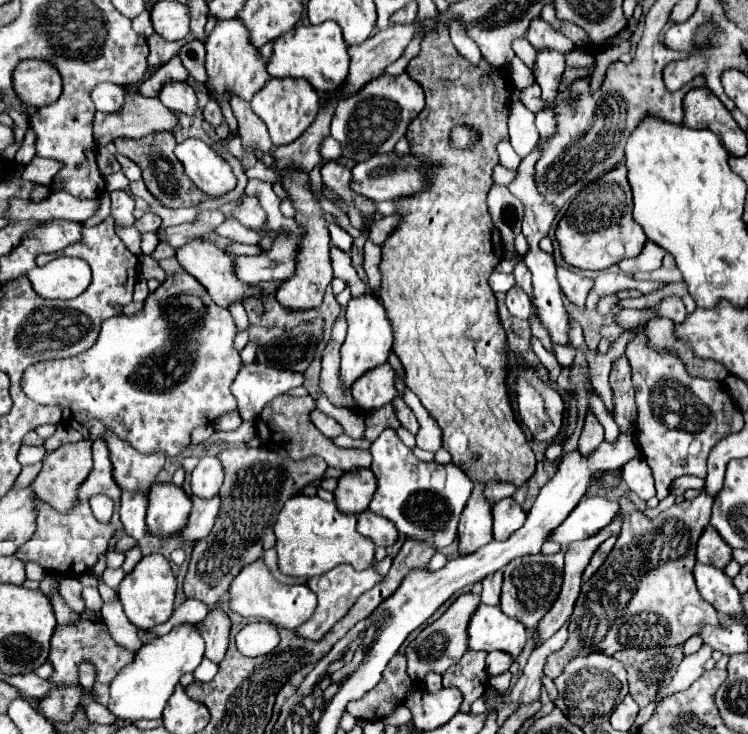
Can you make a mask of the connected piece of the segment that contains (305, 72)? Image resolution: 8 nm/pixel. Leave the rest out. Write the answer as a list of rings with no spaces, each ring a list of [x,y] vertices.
[[[326,21],[320,25],[296,27],[274,39],[272,57],[268,61],[268,73],[272,77],[306,79],[308,83],[312,83],[312,87],[316,87],[318,93],[340,87],[348,75],[348,47],[342,39],[338,23]]]

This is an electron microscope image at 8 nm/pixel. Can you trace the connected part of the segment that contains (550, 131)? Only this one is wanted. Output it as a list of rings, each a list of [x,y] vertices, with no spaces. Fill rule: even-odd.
[[[546,109],[536,115],[536,127],[540,131],[540,139],[554,135],[554,113],[552,109]]]

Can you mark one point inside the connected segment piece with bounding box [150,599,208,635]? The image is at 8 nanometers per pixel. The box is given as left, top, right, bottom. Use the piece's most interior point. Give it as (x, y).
(192, 611)

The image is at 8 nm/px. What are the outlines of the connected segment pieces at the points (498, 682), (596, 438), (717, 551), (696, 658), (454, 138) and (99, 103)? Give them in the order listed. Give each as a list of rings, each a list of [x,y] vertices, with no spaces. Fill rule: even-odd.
[[[506,671],[506,673],[502,673],[502,675],[496,675],[496,677],[490,677],[490,685],[492,687],[496,687],[500,693],[504,693],[504,691],[508,691],[508,687],[510,687],[510,673]]]
[[[588,405],[586,419],[584,419],[584,427],[582,427],[582,433],[580,433],[580,439],[578,439],[578,451],[584,457],[588,457],[602,441],[604,441],[604,427],[596,419],[592,407]]]
[[[708,525],[698,541],[696,559],[700,563],[724,569],[732,561],[732,547],[728,547],[728,543],[724,543],[724,539],[718,535],[718,531]]]
[[[704,643],[698,653],[684,657],[684,661],[680,663],[680,667],[678,667],[672,683],[670,683],[664,691],[660,691],[660,693],[656,695],[656,699],[658,699],[660,695],[662,695],[662,697],[664,697],[664,695],[672,695],[672,693],[676,693],[676,691],[682,691],[682,689],[690,687],[690,683],[696,681],[696,679],[704,673],[704,663],[706,663],[708,659],[712,659],[712,647],[708,647],[708,643]]]
[[[460,125],[460,127],[454,127],[452,133],[450,133],[450,145],[454,149],[472,149],[476,143],[480,141],[480,135],[476,131],[476,127],[468,127],[468,125]]]
[[[100,83],[92,91],[92,101],[94,101],[94,105],[96,105],[98,111],[112,113],[112,111],[118,111],[122,107],[124,95],[126,95],[126,89],[122,85]]]

